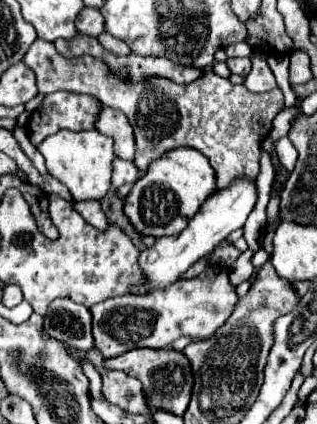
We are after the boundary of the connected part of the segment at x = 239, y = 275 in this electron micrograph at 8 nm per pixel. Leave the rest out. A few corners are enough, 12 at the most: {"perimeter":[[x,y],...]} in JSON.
{"perimeter":[[253,251],[244,253],[230,267],[232,285],[254,273]]}

